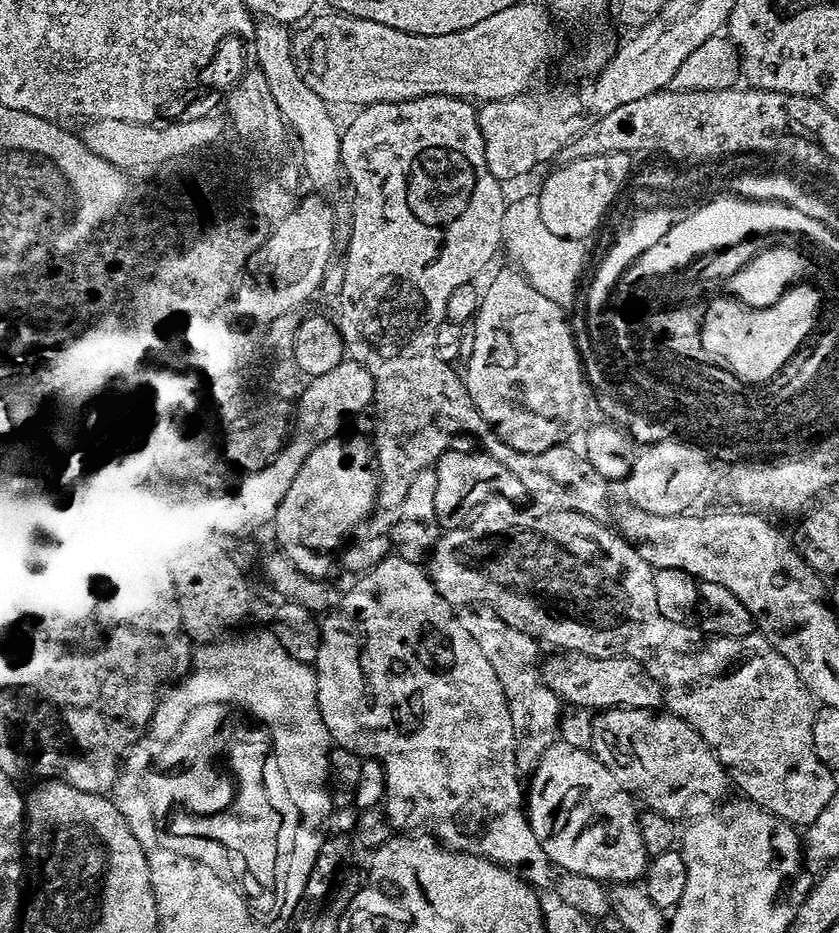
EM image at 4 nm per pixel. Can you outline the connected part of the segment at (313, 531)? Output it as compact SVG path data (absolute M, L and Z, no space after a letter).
M341 434L322 442L302 462L302 470L294 474L282 506L278 506L274 529L279 551L306 576L324 578L332 568L332 555L345 547L346 541L367 520L376 507L377 473L374 471L374 448L365 437L359 434Z

